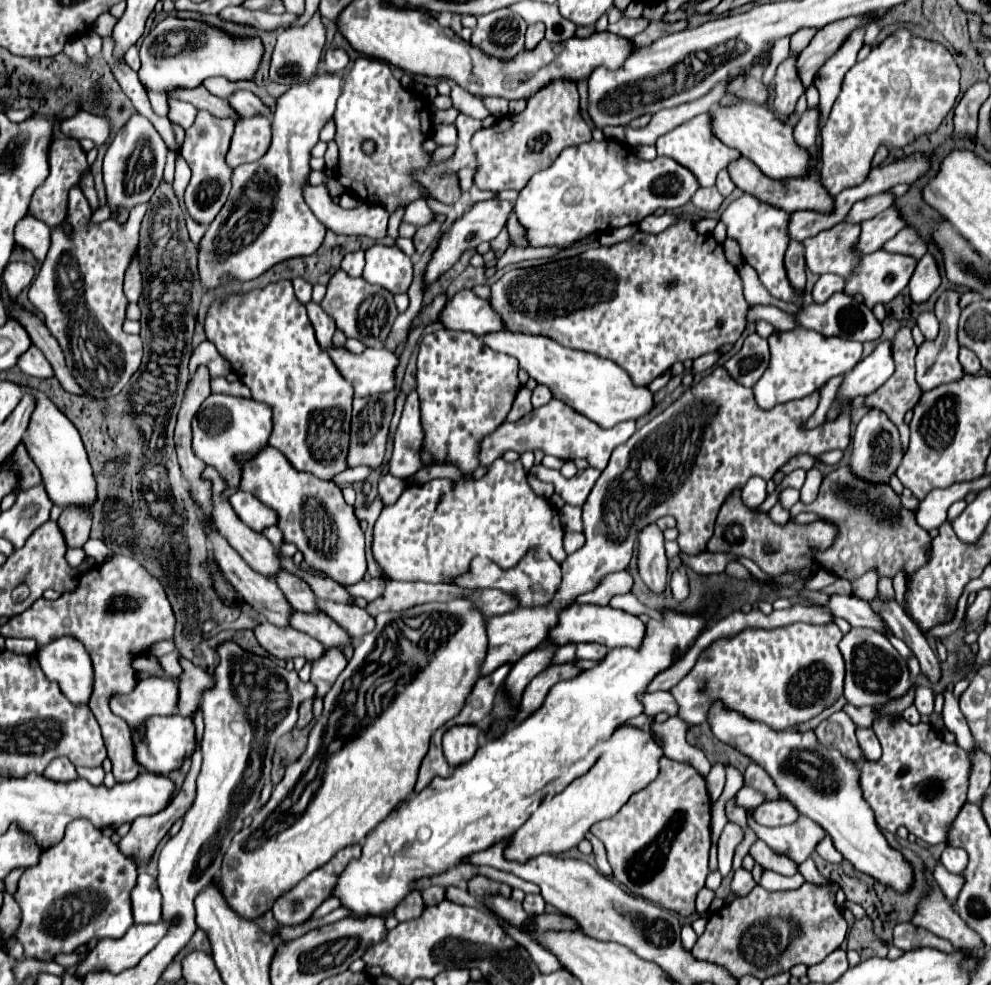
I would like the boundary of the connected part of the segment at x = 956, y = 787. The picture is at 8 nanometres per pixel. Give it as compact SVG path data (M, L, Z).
M880 718L874 722L872 730L876 732L880 744L882 744L882 756L876 762L864 762L862 764L862 776L860 786L864 792L864 800L870 804L876 816L876 824L880 830L896 832L898 826L906 826L908 832L916 834L920 840L928 844L940 844L946 842L946 834L958 816L958 810L962 804L966 804L966 790L968 790L968 772L970 772L970 760L964 750L958 750L956 744L946 744L938 732L930 724L908 724L906 720L898 720L892 724L888 718Z

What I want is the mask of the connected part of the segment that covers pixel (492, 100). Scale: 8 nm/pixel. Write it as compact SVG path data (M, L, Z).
M496 96L484 98L484 106L492 112L494 118L502 118L508 114L508 100L506 98L496 98Z

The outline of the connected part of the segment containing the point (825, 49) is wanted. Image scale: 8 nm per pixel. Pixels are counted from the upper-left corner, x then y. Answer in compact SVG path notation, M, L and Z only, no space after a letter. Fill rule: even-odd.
M858 16L832 22L814 36L814 40L806 50L800 52L800 56L796 58L796 70L798 70L798 76L802 78L804 90L810 88L820 66L838 50L838 46L842 46L842 42L846 40L846 34L850 34L850 30L858 28L860 24L862 20L858 20Z

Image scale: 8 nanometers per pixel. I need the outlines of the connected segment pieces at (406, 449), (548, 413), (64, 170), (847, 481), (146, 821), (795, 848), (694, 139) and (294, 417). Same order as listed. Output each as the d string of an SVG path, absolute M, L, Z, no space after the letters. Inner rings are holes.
M410 392L404 402L404 412L394 436L394 454L390 458L390 474L406 480L414 476L418 470L436 464L436 462L422 462L422 438L424 430L420 424L420 406L418 394Z
M550 400L546 406L528 412L518 422L498 426L498 430L494 430L490 438L484 438L482 450L478 450L480 466L490 466L496 458L502 456L504 450L516 450L518 454L522 454L526 450L532 452L534 448L540 448L544 454L550 454L562 460L584 458L592 468L604 470L612 450L624 444L634 434L634 430L636 430L636 422L618 422L618 426L612 426L610 430L602 430L596 422L590 422L590 418L578 414L564 402Z
M66 138L66 140L54 140L50 146L50 176L46 178L46 182L34 192L32 200L30 200L30 208L28 212L32 212L38 220L46 222L50 228L58 226L64 218L66 218L66 200L68 200L68 190L72 186L78 186L80 176L84 170L88 170L88 162L86 162L86 154L82 152L82 148L78 146L76 140Z
M840 466L824 476L814 502L804 504L798 500L790 508L792 516L800 512L816 512L838 524L840 536L832 548L816 554L816 562L840 578L854 580L870 568L876 568L880 576L894 578L900 568L904 568L906 574L912 574L928 560L932 538L916 524L914 512L900 506L900 496L888 484L874 486L858 480L850 474L848 466Z
M201 708L195 712L193 721L196 729L197 748L192 756L192 768L190 768L190 772L188 772L188 776L186 776L186 782L184 782L182 790L180 790L180 792L178 792L178 796L170 802L170 806L166 806L166 810L160 810L158 814L152 814L152 816L136 818L136 820L132 822L130 832L128 832L128 834L120 840L120 848L122 848L122 852L124 852L127 856L134 856L134 860L136 860L136 864L138 864L138 868L140 868L140 870L144 870L144 868L148 866L148 862L150 862L150 858L152 858L152 854L154 854L154 850L156 850L158 842L166 836L166 832L170 830L170 826L172 826L172 824L174 824L180 816L184 816L184 812L188 810L188 806L190 806L190 804L192 804L192 800L194 800L196 776L198 776L198 772L200 772L202 765L202 752L200 745L204 732L204 722Z
M753 808L748 812L748 826L754 830L754 834L764 840L772 850L788 854L792 860L802 864L816 848L816 844L826 836L822 826L818 826L814 820L800 816L794 824L790 826L776 826L776 828L766 828L758 826L752 818Z
M700 114L692 120L676 126L672 132L660 136L658 142L656 142L656 148L658 148L658 156L674 158L678 164L682 164L690 172L694 172L700 186L714 186L718 172L722 168L726 168L732 160L740 158L738 150L724 146L716 136L712 136L712 132L710 132L710 114Z
M274 282L246 294L230 294L214 300L206 314L204 332L206 340L212 342L230 362L232 370L240 374L240 380L250 388L252 398L272 408L274 430L268 446L280 450L298 472L310 472L326 482L332 482L334 476L348 470L346 454L350 444L350 410L354 390L350 382L338 374L328 352L318 346L314 328L306 316L306 306L294 296L292 282Z

